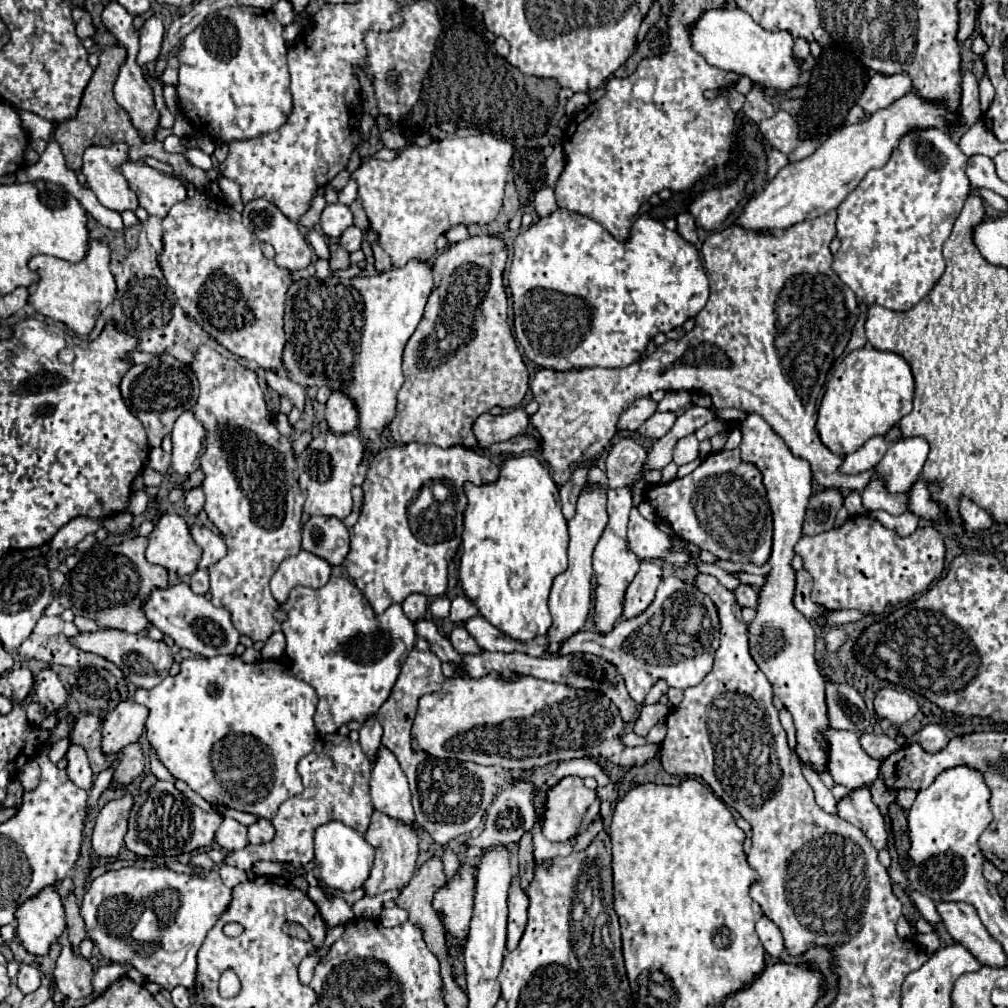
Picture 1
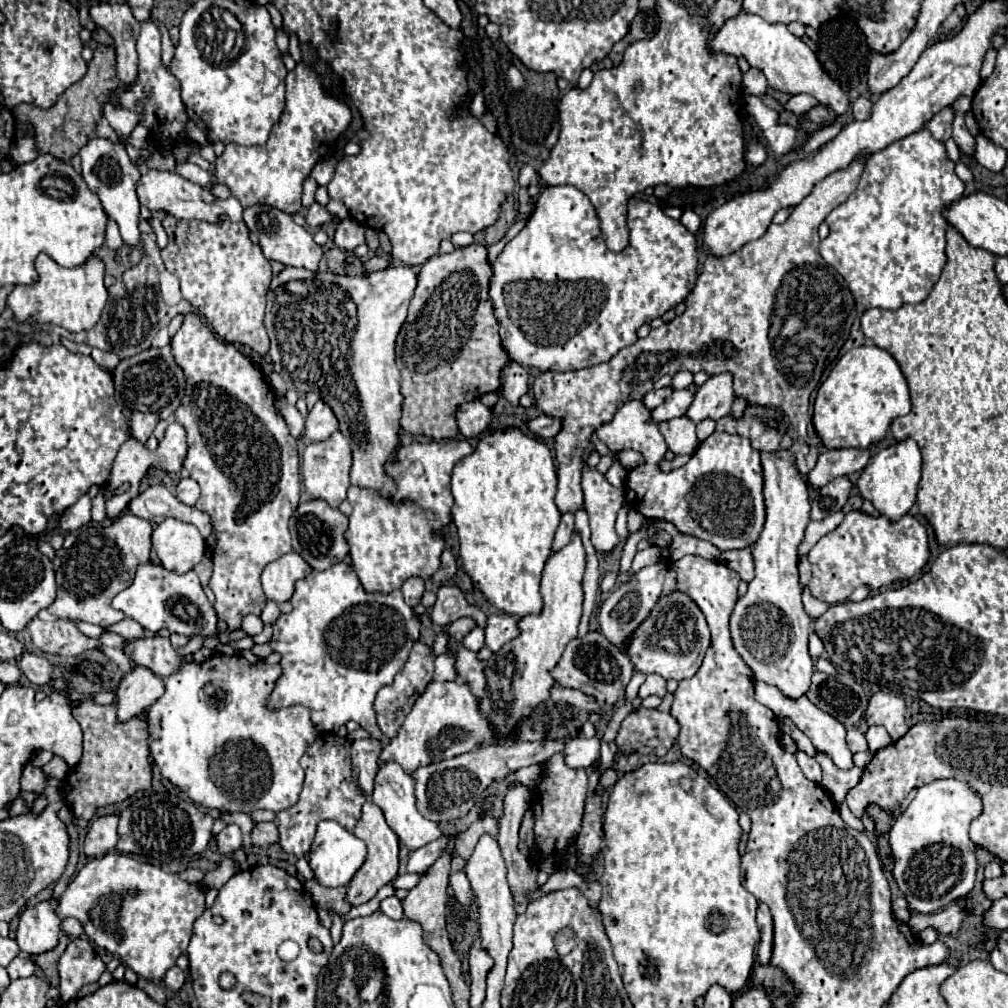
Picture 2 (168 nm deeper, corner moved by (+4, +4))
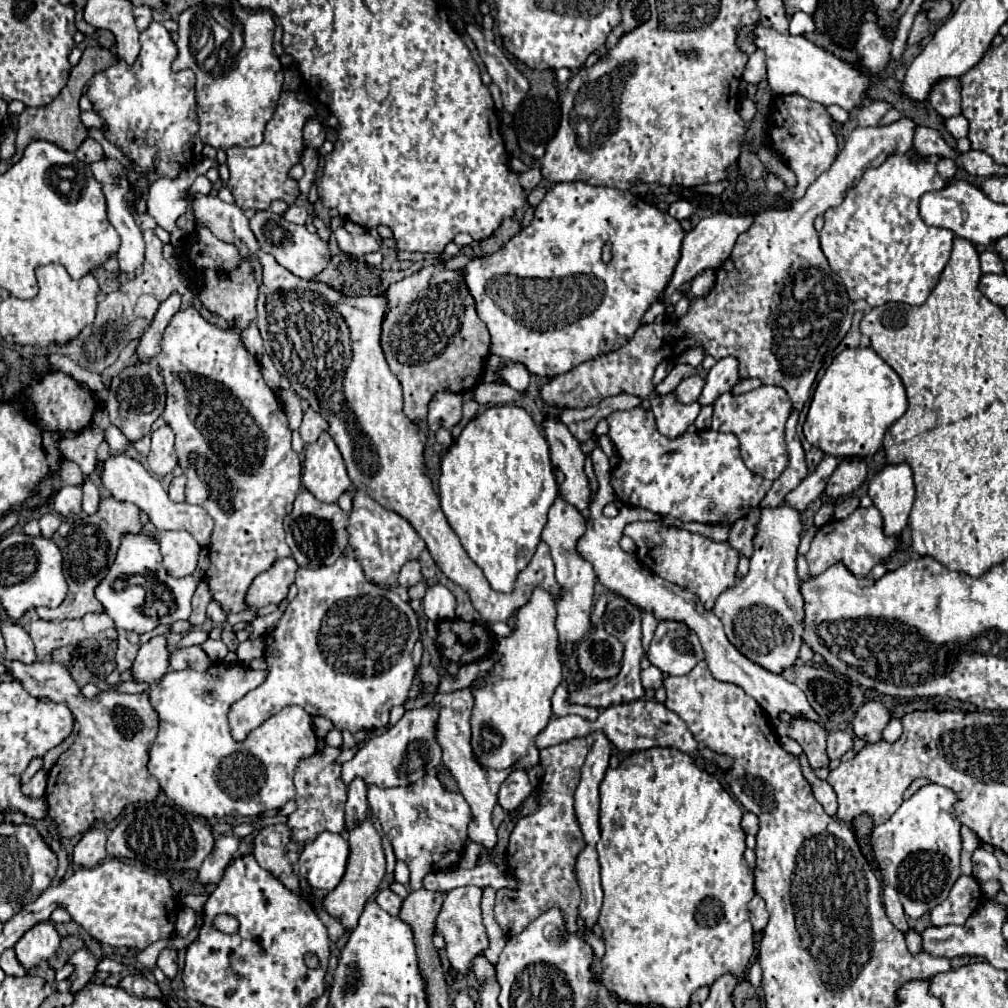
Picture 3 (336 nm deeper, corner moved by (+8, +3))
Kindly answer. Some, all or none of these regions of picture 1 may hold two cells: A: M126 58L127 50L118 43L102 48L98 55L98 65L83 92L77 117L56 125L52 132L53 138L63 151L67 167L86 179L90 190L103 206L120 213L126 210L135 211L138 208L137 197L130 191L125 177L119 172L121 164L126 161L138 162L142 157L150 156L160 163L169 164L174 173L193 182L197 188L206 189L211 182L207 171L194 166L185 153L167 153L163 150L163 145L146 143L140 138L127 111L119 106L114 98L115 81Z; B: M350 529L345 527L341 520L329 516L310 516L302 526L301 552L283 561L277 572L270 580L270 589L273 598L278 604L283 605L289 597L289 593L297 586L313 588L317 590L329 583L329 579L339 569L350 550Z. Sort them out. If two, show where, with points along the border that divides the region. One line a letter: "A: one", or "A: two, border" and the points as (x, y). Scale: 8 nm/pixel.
A: two, border (128, 160), (126, 145), (122, 141), (107, 146), (92, 145), (82, 153), (78, 173)
B: two, border (302, 550), (306, 549), (326, 559), (335, 569)

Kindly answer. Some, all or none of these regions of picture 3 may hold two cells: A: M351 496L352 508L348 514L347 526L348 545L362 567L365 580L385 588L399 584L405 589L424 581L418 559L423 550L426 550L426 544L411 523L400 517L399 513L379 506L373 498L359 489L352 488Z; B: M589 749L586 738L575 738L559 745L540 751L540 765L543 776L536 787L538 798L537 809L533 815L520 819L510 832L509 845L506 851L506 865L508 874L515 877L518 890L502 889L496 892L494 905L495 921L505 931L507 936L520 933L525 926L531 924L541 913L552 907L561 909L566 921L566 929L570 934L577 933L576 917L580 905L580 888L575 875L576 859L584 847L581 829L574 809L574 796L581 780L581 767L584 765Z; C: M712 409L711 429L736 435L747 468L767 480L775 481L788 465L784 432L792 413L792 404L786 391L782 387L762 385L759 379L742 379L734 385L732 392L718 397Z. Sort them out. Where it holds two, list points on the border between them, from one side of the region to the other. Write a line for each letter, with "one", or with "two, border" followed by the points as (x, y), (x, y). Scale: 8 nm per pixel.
A: two, border (417, 560), (409, 560), (401, 567), (397, 576), (398, 583)
B: one
C: two, border (761, 385), (741, 394), (731, 393)

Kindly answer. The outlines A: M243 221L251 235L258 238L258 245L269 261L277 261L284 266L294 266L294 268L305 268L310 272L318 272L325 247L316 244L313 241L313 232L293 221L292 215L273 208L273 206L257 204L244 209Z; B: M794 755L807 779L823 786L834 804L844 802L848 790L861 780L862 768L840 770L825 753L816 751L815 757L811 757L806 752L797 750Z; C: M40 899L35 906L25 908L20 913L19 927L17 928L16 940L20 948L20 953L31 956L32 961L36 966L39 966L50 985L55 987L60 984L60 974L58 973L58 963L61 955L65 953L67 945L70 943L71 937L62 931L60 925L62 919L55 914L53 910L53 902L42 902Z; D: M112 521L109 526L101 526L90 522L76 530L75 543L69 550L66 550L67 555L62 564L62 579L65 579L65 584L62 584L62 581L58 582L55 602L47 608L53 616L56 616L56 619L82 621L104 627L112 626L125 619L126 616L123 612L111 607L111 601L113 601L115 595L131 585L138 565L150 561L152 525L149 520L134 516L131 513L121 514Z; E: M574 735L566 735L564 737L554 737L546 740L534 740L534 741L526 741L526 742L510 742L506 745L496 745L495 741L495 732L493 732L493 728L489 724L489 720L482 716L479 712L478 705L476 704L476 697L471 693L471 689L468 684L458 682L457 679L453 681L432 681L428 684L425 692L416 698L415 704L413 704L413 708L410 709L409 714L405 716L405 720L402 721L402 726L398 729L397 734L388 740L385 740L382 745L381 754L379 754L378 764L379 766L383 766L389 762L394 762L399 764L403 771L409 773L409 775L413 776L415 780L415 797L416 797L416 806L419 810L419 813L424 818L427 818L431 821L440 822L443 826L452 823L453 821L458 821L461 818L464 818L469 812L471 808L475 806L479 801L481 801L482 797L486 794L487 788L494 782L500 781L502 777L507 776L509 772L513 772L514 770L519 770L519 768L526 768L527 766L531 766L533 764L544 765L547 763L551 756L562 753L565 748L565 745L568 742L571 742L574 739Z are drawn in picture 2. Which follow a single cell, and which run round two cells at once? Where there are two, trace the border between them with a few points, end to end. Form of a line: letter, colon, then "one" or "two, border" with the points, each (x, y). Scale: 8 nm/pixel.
A: one
B: two, border (815, 757), (814, 759), (820, 765), (821, 770), (820, 784)
C: two, border (62, 932), (51, 949), (31, 956)
D: one
E: two, border (494, 744), (483, 743), (470, 751), (418, 767), (409, 774)

